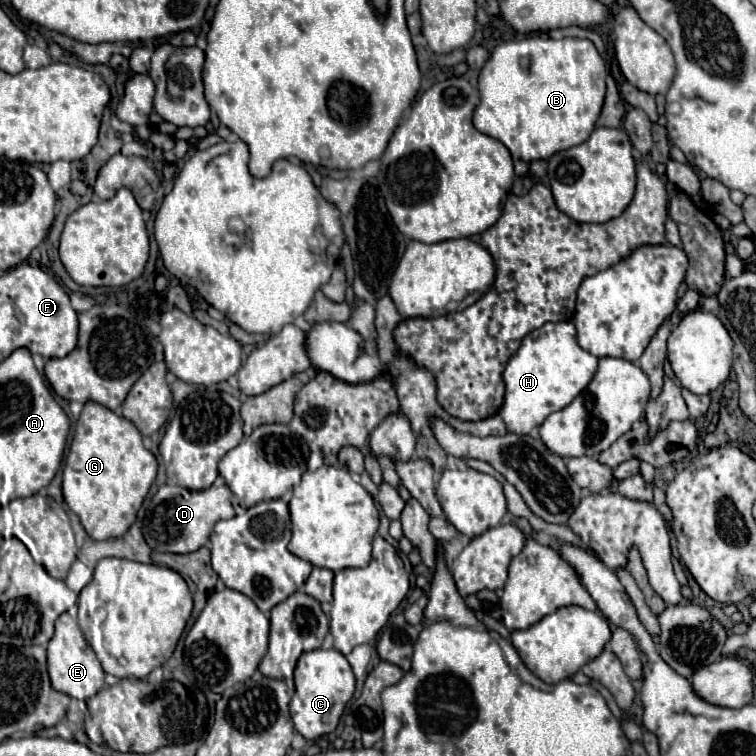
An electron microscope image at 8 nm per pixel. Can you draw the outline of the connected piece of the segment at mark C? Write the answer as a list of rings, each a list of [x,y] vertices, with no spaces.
[[[311,650],[303,652],[293,672],[295,690],[289,704],[295,730],[307,740],[315,740],[337,728],[345,704],[355,692],[355,676],[347,658],[337,650]]]

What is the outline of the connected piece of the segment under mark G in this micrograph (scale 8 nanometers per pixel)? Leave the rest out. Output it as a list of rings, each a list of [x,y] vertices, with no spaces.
[[[87,402],[77,420],[73,442],[69,448],[67,462],[65,462],[63,496],[65,496],[69,510],[79,516],[81,526],[85,528],[89,538],[93,538],[93,540],[121,538],[135,522],[137,510],[141,508],[155,476],[157,476],[157,460],[149,450],[145,450],[137,428],[129,420],[111,412],[109,408],[105,408],[97,402]]]

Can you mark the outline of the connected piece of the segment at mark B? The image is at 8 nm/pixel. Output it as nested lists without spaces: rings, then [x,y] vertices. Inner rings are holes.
[[[529,36],[499,44],[479,74],[481,102],[473,124],[503,142],[513,160],[533,162],[583,144],[595,130],[605,100],[605,64],[591,40]]]

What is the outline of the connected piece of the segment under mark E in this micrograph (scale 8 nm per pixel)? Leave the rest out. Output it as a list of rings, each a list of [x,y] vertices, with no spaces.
[[[67,612],[61,614],[55,622],[55,634],[47,646],[47,660],[49,660],[49,676],[53,688],[71,698],[87,700],[95,696],[105,684],[105,670],[101,668],[91,646],[85,642],[77,620],[73,620]]]

